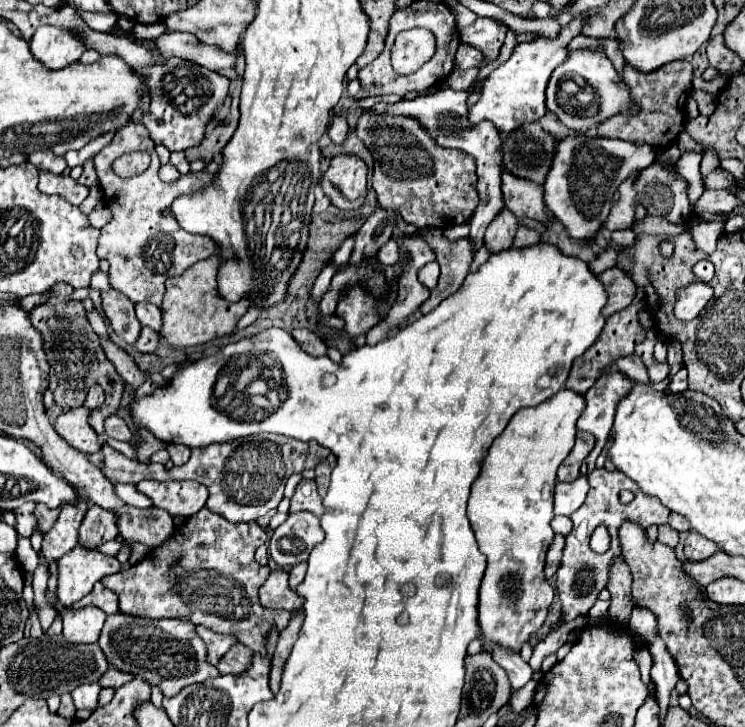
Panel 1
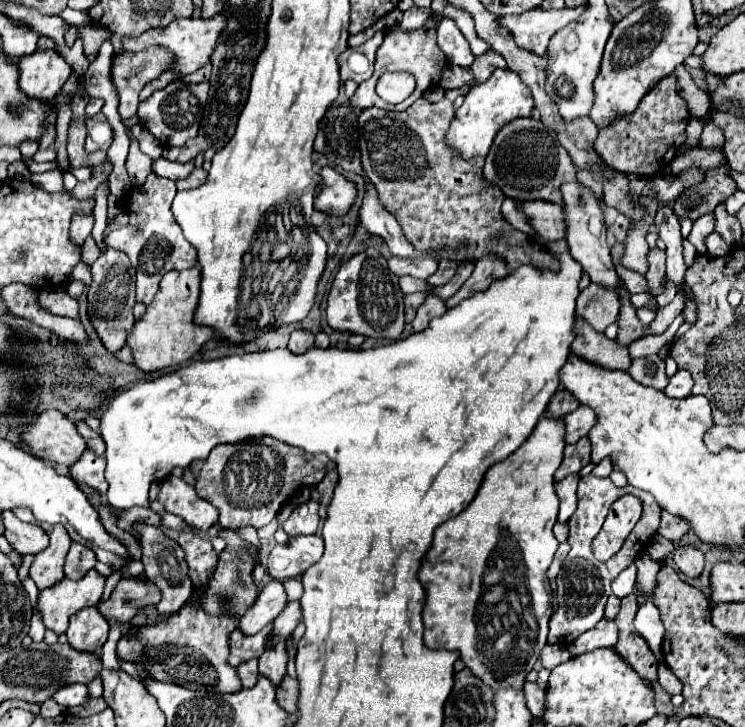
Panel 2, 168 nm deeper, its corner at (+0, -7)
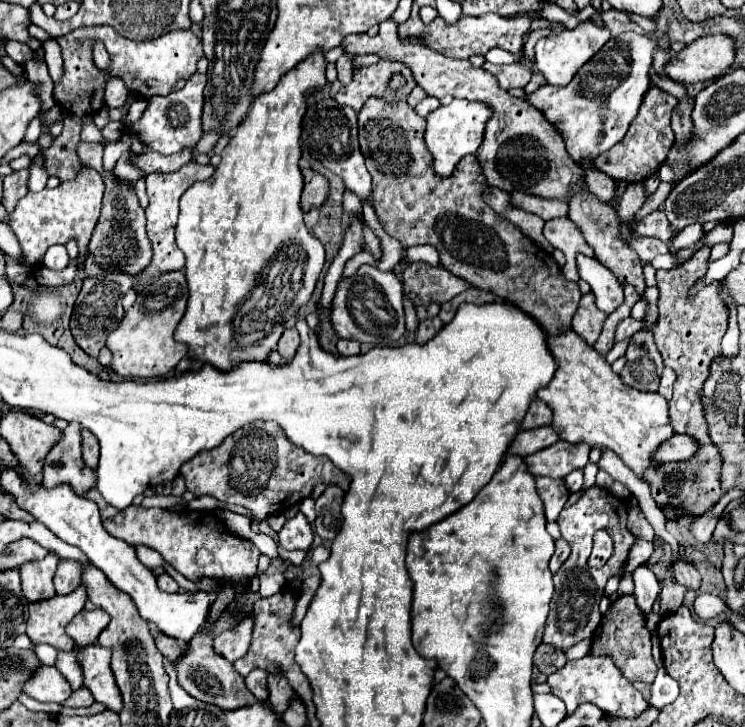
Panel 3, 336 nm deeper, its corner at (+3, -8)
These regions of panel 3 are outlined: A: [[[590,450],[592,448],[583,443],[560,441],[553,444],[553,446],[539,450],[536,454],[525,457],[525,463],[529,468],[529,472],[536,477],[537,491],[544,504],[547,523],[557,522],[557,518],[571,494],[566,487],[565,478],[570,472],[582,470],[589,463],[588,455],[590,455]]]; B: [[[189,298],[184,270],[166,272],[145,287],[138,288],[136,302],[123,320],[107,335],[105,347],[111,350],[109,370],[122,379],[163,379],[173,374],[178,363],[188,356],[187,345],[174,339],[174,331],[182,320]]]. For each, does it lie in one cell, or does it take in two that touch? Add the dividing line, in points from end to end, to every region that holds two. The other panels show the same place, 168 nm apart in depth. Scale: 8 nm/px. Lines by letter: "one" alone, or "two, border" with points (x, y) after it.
A: two, border (536, 477), (541, 475), (564, 479)
B: one

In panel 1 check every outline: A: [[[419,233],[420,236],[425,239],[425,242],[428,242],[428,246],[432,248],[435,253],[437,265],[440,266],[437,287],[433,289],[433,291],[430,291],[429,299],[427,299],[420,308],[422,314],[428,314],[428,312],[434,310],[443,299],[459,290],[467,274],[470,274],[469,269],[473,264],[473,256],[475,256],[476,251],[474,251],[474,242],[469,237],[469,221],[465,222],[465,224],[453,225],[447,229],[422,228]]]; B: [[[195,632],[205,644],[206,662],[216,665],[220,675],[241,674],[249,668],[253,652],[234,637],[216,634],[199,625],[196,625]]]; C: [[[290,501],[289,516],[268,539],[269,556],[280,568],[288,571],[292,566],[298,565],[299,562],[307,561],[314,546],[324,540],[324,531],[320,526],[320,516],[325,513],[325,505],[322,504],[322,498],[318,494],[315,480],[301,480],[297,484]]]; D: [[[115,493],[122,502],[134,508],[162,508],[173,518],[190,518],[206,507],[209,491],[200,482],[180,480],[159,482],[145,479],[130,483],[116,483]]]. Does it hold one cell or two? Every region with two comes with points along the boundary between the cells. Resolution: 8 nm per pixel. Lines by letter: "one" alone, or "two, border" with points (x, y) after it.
A: two, border (442, 229), (442, 232), (450, 239), (468, 237)
B: two, border (237, 643), (234, 642), (225, 651), (217, 660), (216, 665)
C: two, border (289, 513), (307, 509), (319, 517)
D: two, border (135, 484), (135, 488), (149, 499), (152, 506)

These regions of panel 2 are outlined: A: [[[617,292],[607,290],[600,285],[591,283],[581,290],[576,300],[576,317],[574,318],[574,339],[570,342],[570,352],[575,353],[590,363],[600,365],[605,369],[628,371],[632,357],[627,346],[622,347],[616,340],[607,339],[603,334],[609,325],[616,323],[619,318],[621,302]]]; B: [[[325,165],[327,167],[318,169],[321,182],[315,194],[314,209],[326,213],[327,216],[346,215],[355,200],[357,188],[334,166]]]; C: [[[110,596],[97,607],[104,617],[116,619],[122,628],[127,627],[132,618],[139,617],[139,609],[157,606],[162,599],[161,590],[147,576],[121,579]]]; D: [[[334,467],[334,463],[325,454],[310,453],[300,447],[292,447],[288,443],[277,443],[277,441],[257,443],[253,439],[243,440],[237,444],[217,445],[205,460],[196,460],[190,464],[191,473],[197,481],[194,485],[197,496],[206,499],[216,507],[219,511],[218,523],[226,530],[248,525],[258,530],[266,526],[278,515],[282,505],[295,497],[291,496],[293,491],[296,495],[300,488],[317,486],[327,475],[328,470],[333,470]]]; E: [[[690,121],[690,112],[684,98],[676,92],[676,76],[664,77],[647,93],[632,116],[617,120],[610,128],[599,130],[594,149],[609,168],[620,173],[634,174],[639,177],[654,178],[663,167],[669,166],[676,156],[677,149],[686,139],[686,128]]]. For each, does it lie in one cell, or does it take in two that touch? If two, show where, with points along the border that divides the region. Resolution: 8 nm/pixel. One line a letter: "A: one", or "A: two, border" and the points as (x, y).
A: two, border (576, 316), (580, 316), (602, 333)
B: one
C: one
D: one
E: one

